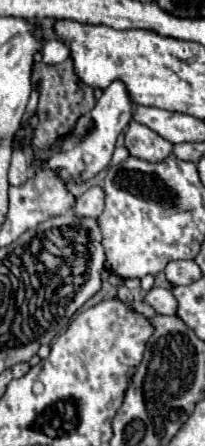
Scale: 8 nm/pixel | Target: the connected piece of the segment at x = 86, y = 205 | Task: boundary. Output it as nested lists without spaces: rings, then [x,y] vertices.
[[[90,187],[74,205],[74,215],[80,219],[96,219],[104,211],[104,193],[102,187]]]

